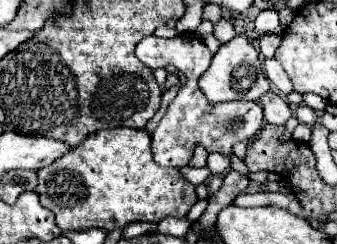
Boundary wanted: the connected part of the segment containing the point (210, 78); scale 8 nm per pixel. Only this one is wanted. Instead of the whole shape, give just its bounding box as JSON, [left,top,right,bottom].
[199,36,269,104]

